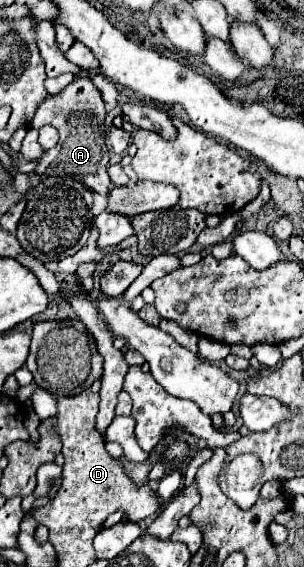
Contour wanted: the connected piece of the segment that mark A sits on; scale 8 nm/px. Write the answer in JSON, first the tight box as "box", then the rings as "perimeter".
{"box":[35,77,111,195],"perimeter":[[[77,77],[71,85],[67,85],[59,95],[47,97],[35,113],[63,113],[63,131],[57,143],[57,151],[45,151],[43,159],[37,161],[37,175],[57,175],[57,177],[73,177],[87,185],[91,191],[109,195],[111,181],[107,175],[109,165],[109,149],[105,145],[105,105],[101,93],[91,83],[91,79]]]}

